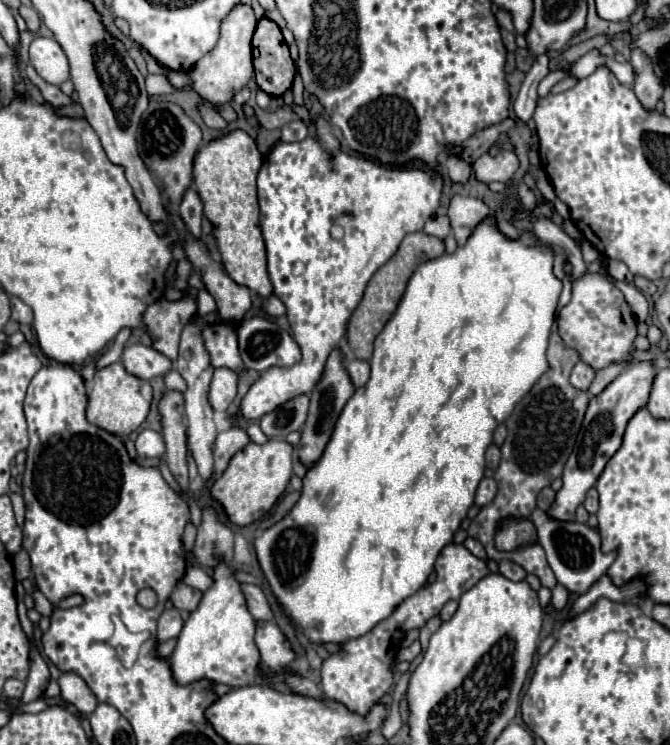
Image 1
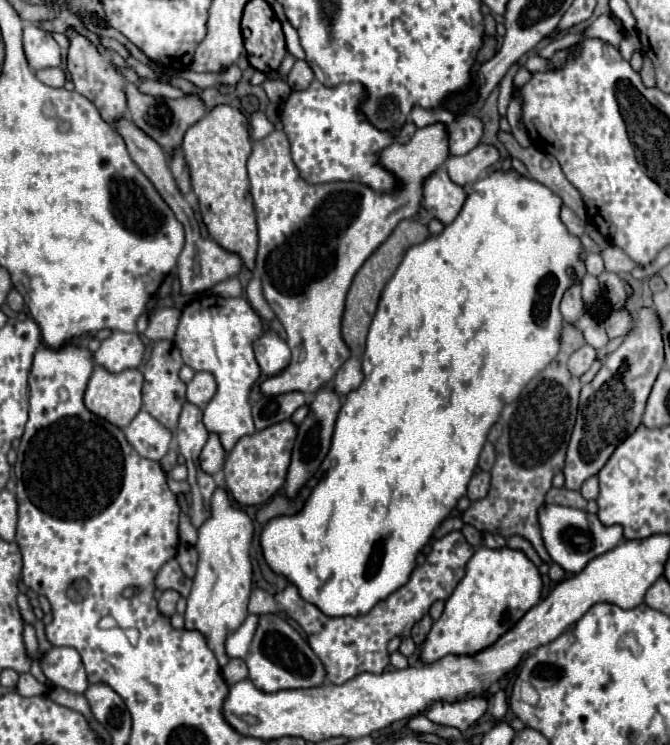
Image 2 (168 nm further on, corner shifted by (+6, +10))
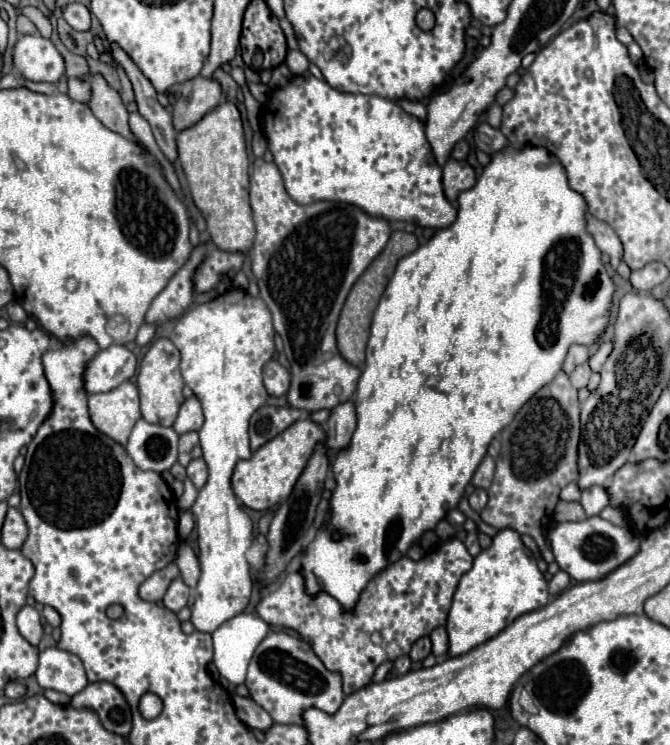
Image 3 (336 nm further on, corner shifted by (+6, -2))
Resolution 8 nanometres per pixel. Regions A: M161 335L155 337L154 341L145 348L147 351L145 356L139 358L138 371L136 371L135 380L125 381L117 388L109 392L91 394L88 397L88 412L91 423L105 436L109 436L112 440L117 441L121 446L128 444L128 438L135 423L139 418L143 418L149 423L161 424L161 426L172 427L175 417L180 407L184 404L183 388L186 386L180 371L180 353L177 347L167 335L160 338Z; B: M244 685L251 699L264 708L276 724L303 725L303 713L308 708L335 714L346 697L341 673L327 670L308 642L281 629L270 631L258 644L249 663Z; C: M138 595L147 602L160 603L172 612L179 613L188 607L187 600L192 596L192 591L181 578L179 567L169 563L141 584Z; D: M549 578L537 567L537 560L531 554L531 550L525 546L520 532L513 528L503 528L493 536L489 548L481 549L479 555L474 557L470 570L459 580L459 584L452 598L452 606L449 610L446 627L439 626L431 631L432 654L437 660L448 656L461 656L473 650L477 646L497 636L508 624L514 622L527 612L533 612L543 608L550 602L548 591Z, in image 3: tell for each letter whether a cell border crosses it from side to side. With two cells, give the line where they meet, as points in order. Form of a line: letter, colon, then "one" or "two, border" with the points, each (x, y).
A: two, border (135, 380), (139, 399), (142, 417)
B: one
C: two, border (180, 575), (177, 575), (168, 584), (161, 603)
D: two, border (446, 627), (448, 641), (448, 654)

